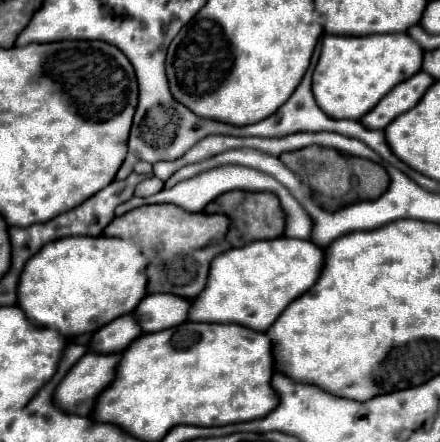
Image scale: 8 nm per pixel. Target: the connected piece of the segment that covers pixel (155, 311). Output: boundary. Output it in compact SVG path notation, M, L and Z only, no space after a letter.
M149 294L135 308L143 332L159 332L187 320L193 300L173 298L173 294Z

